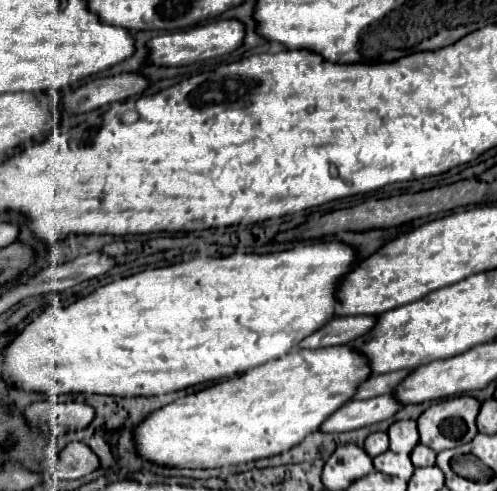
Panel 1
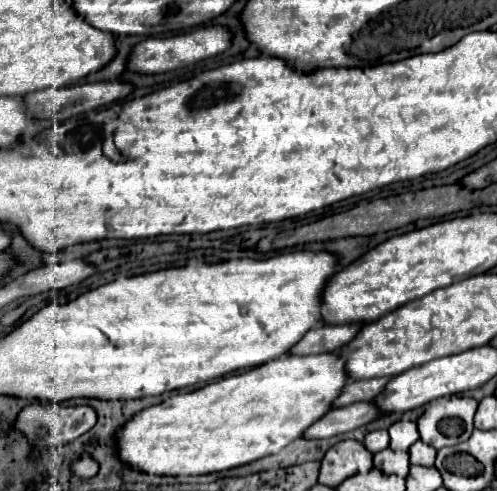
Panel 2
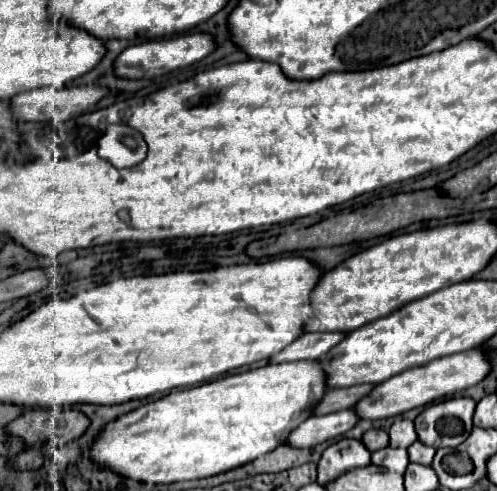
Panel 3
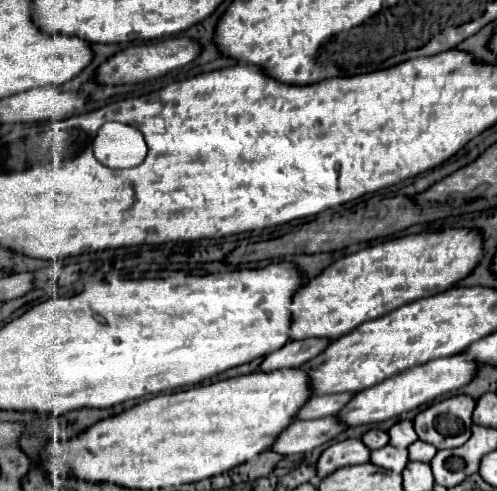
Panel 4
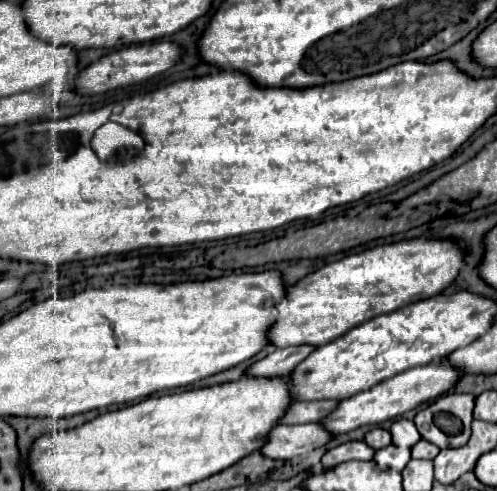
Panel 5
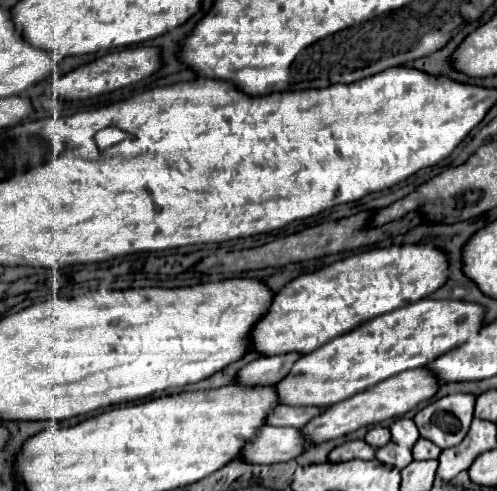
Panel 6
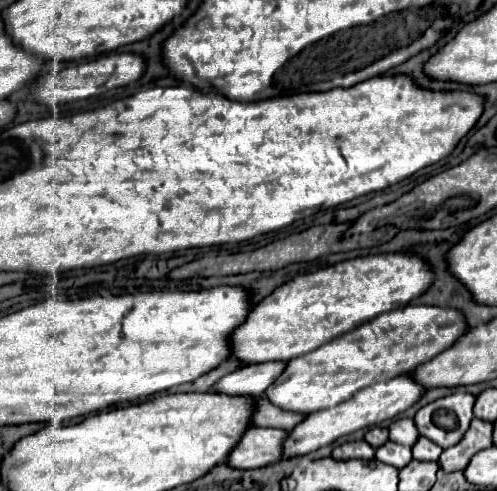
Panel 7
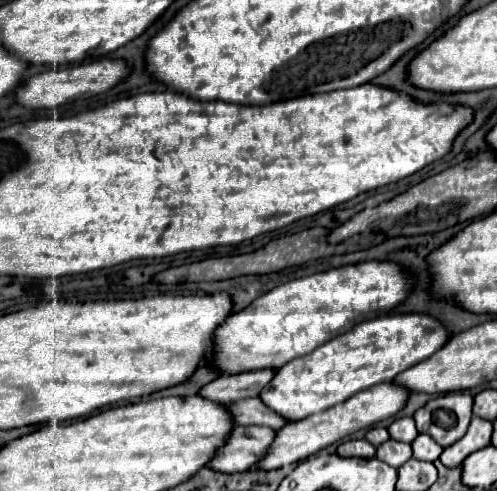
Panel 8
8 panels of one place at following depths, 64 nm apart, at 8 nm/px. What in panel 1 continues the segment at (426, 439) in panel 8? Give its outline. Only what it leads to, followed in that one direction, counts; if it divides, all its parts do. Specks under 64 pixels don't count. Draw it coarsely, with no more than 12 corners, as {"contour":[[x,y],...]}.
{"contour":[[418,444],[410,460],[416,468],[434,466],[436,452]]}

